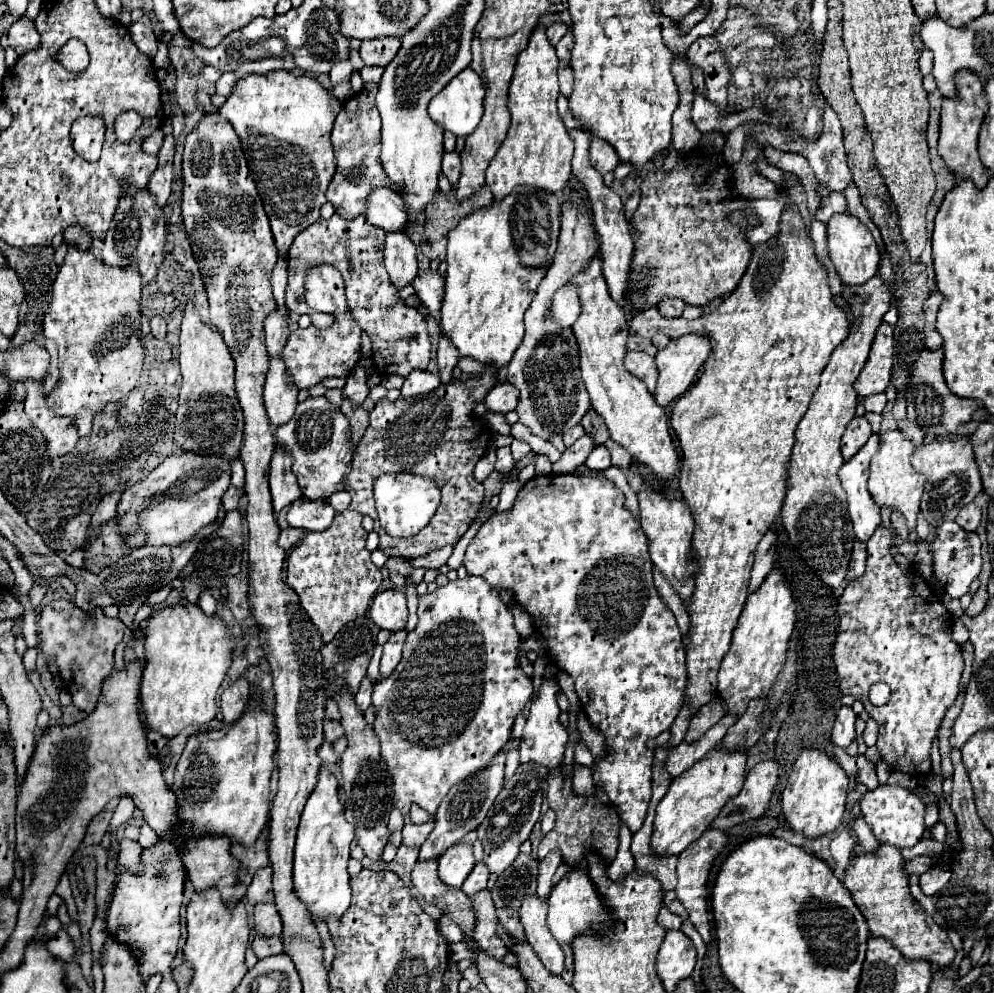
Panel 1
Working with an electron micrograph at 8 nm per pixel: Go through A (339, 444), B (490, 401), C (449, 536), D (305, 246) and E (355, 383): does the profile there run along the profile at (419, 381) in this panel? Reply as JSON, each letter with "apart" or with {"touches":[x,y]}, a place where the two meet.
{"A":"apart","B":"apart","C":{"touches":[421,394]},"D":{"touches":[415,369]},"E":"apart"}

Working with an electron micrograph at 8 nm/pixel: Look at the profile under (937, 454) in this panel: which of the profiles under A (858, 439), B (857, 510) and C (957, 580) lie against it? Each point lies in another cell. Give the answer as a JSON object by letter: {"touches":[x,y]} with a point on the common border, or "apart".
{"A":"apart","B":"apart","C":{"touches":[943,522]}}

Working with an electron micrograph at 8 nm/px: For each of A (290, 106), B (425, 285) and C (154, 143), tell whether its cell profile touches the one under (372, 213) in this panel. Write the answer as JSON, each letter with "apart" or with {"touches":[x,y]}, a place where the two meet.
{"A":"apart","B":"apart","C":"apart"}

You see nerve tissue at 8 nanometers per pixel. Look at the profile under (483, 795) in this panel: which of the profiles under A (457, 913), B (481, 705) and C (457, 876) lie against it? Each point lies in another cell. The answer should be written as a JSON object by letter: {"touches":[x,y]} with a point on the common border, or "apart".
{"A":{"touches":[427,861]},"B":{"touches":[448,793]},"C":{"touches":[447,849]}}

